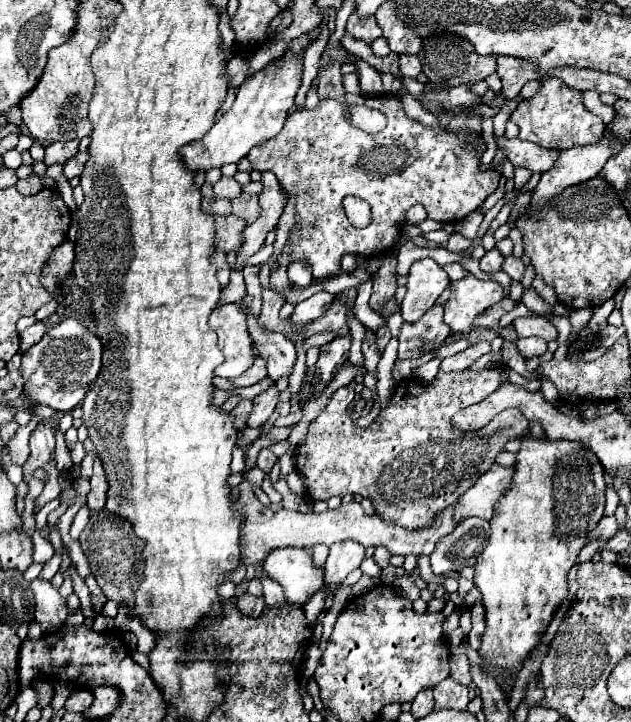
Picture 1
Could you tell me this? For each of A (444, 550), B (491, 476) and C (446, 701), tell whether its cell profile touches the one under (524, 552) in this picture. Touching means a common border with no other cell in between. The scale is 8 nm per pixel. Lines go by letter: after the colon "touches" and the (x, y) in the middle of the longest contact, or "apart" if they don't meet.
A: touches (480, 554)
B: touches (503, 493)
C: apart

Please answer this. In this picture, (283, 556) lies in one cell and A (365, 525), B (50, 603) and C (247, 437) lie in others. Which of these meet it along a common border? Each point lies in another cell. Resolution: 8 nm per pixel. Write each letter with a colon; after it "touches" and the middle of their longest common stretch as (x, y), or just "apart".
A: touches (283, 547)
B: apart
C: apart

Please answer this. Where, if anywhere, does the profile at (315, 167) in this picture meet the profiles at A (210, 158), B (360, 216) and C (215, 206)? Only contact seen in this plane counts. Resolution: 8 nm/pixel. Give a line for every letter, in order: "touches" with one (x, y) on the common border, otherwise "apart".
A: touches (271, 139)
B: touches (346, 215)
C: apart

